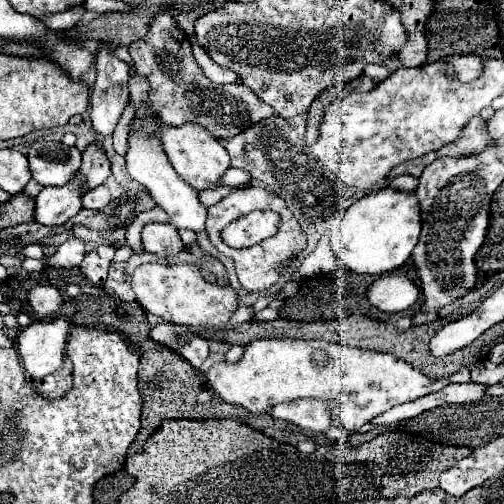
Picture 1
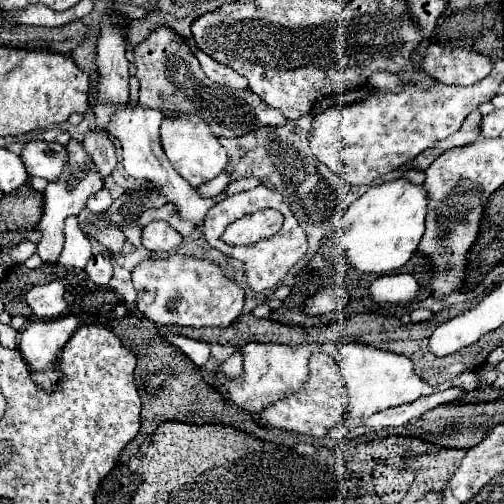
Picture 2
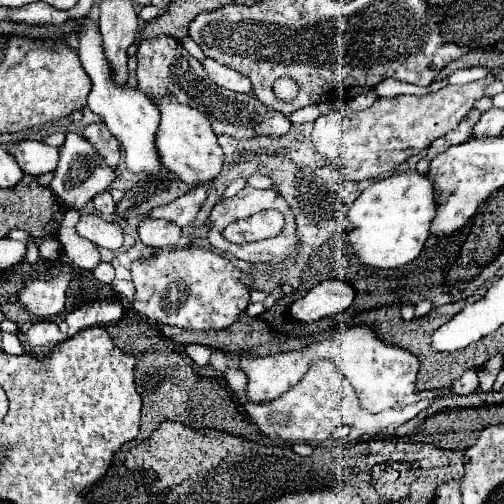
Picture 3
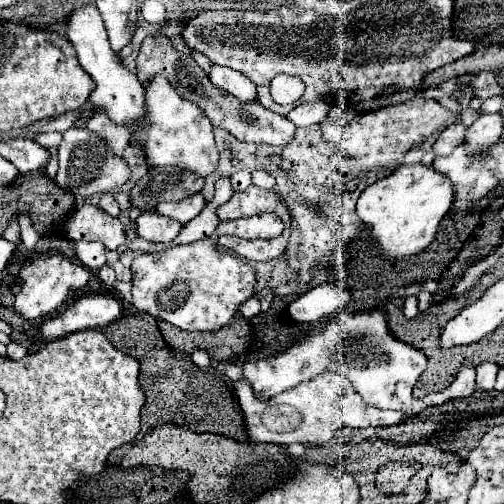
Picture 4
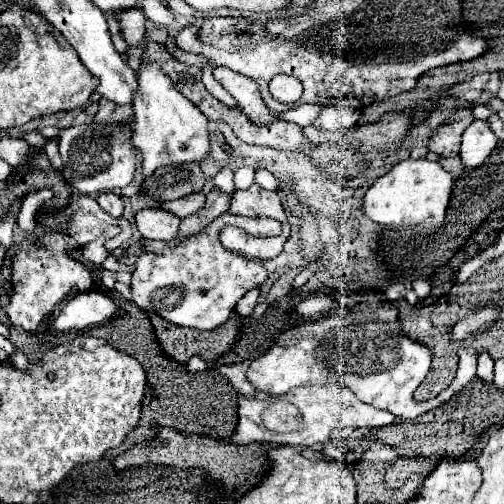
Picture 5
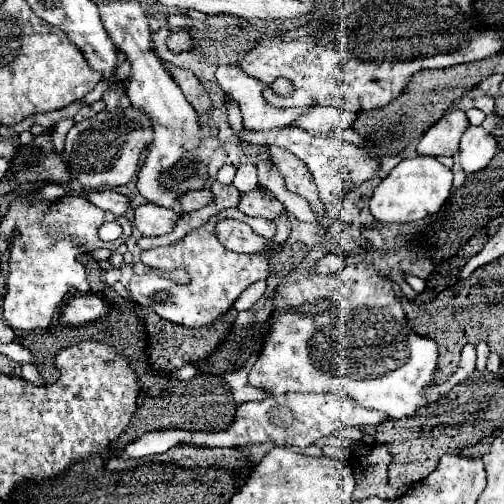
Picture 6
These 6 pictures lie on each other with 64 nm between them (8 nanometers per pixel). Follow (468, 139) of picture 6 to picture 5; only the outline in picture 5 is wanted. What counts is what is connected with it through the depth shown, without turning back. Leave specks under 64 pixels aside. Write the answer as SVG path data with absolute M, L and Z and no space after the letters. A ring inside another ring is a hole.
M474 120L462 134L460 158L466 168L478 168L486 162L492 150L498 146L498 138L488 128L486 120Z

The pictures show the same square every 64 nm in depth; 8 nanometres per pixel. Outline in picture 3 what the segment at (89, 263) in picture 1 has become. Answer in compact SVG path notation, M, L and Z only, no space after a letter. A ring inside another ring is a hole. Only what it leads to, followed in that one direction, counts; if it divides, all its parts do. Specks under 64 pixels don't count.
M100 262L100 264L92 270L92 274L94 274L96 280L100 280L100 282L104 282L104 284L110 284L110 282L114 280L114 268L112 268L112 264L108 264L108 262Z

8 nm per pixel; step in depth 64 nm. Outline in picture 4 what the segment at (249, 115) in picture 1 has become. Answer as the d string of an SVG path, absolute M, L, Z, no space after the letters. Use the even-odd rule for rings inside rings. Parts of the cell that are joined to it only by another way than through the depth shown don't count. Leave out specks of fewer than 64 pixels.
M156 36L156 38L148 38L142 42L140 54L136 58L138 64L138 76L140 82L146 82L148 78L162 74L168 78L168 82L178 90L178 94L190 102L194 102L216 128L226 128L232 136L236 136L242 142L258 142L258 144L270 144L270 146L284 146L290 144L294 140L294 132L296 126L280 114L268 112L264 106L260 106L258 102L252 104L244 104L240 100L236 100L234 96L226 94L224 90L216 88L206 72L196 64L196 60L192 56L184 56L180 52L176 52L170 44L170 40L166 36Z

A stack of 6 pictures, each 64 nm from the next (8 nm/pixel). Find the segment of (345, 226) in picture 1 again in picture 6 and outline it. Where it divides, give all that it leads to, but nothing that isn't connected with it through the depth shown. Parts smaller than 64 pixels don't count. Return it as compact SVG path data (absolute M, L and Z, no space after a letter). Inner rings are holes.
M416 156L402 160L390 176L386 176L370 198L370 210L380 222L416 222L434 216L452 190L452 170L432 156Z

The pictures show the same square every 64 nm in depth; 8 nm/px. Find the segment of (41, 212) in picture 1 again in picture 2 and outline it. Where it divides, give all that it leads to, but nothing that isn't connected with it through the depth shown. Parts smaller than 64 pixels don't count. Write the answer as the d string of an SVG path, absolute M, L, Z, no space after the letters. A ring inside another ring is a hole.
M70 138L70 142L66 144L66 150L68 150L68 164L66 164L62 176L58 180L50 182L44 190L44 214L38 224L42 238L37 244L37 254L45 264L54 264L62 252L62 244L64 244L62 228L64 228L66 216L80 214L80 210L86 206L86 200L92 194L96 194L100 188L104 188L104 178L98 174L92 160L88 160L88 154L84 152L82 142L78 142L76 138Z

